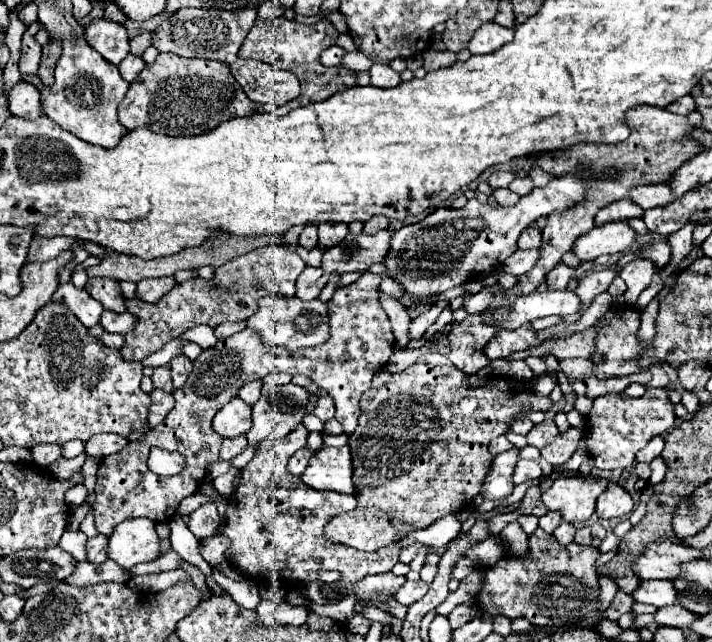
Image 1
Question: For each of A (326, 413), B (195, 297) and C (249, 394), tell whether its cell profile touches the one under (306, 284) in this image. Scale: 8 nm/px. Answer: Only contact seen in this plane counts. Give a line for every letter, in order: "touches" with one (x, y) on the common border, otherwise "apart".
A: apart
B: touches (297, 280)
C: apart

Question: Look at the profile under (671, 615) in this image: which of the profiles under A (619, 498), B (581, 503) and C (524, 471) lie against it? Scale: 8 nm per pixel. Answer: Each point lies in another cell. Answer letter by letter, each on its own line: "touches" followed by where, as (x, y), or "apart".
A: apart
B: apart
C: apart

